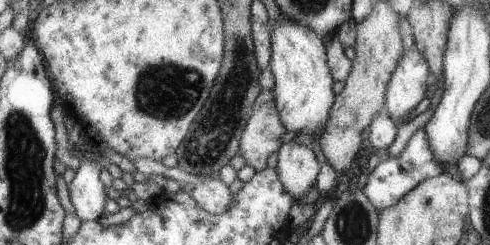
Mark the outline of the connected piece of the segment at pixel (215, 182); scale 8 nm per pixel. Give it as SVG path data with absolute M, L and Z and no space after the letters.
M215 177L194 185L190 195L202 210L215 215L222 214L232 200L227 186Z

